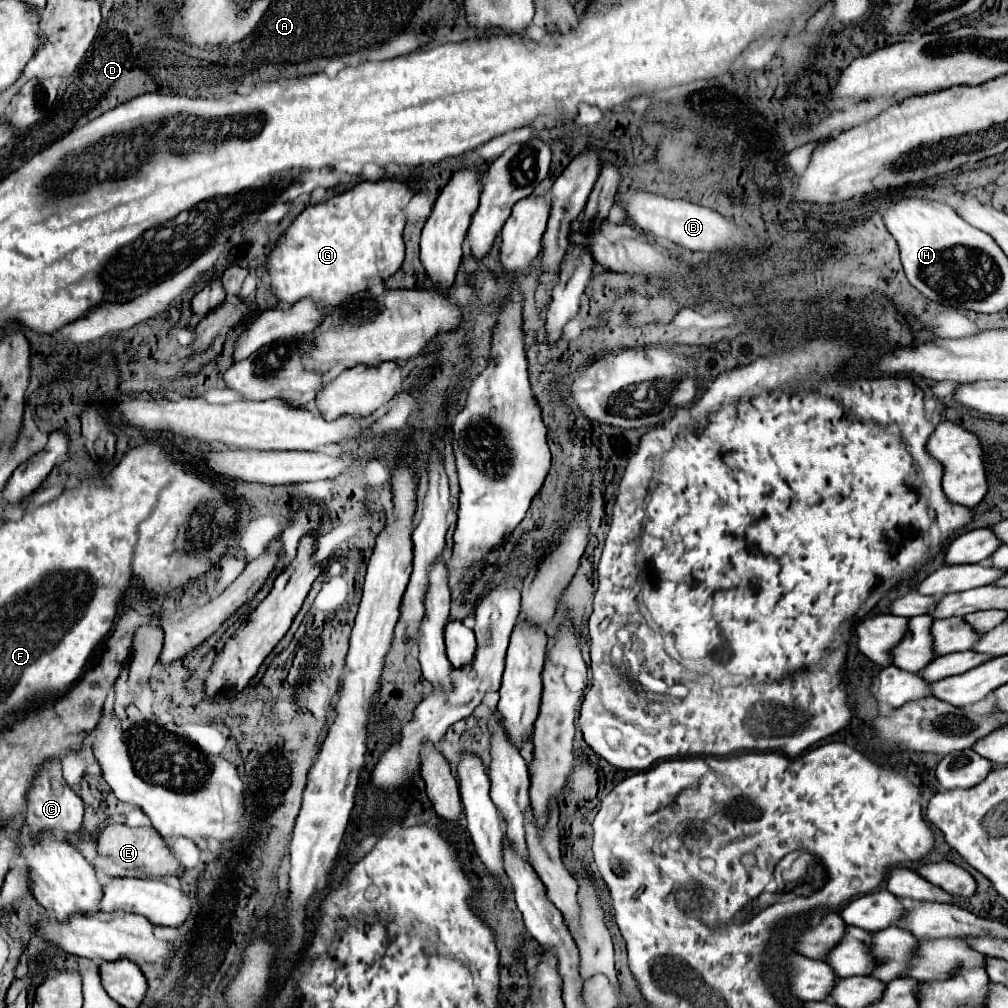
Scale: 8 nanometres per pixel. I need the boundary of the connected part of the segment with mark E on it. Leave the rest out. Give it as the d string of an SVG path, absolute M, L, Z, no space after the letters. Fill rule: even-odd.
M110 824L102 828L96 836L96 866L114 878L160 878L160 876L180 876L182 864L170 854L168 846L162 842L154 828L130 828L124 824Z

